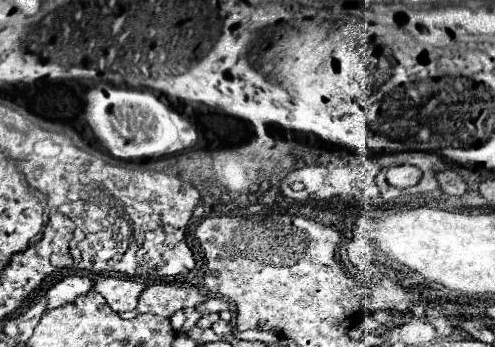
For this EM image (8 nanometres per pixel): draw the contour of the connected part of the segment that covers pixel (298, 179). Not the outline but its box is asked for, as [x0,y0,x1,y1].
[279,166,335,200]

